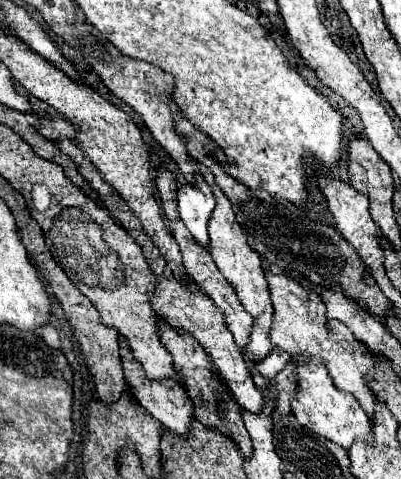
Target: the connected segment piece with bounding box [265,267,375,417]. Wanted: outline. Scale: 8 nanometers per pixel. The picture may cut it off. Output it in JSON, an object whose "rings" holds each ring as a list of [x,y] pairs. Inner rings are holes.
{"rings":[[[265,267],[265,277],[269,283],[269,295],[273,301],[273,325],[269,329],[269,337],[273,345],[279,349],[285,349],[289,355],[313,355],[321,357],[327,363],[327,369],[331,373],[331,379],[341,391],[351,393],[365,413],[371,417],[375,407],[375,395],[371,393],[367,381],[363,379],[375,365],[375,359],[369,357],[369,351],[361,347],[361,343],[353,337],[353,333],[339,321],[329,321],[325,317],[325,303],[319,293],[313,289],[303,287],[293,277],[287,277],[285,273],[273,273],[269,267]]]}

